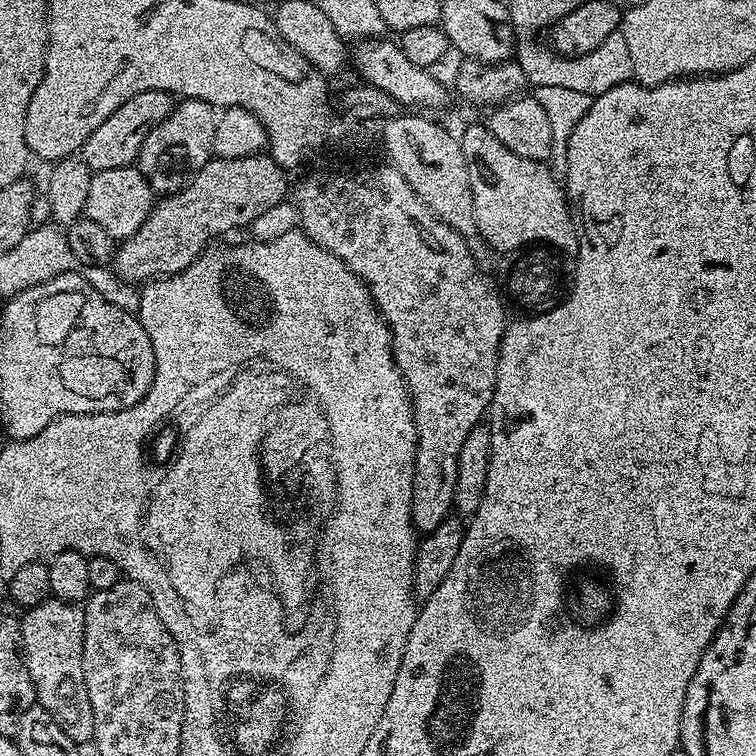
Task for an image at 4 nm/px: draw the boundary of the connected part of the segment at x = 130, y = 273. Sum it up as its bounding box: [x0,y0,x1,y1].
[114,154,290,286]

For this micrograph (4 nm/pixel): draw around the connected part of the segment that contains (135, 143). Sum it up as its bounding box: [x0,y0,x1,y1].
[82,90,173,173]

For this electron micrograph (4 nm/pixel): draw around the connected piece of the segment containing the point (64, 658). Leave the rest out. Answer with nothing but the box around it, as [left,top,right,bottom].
[20,598,94,746]

